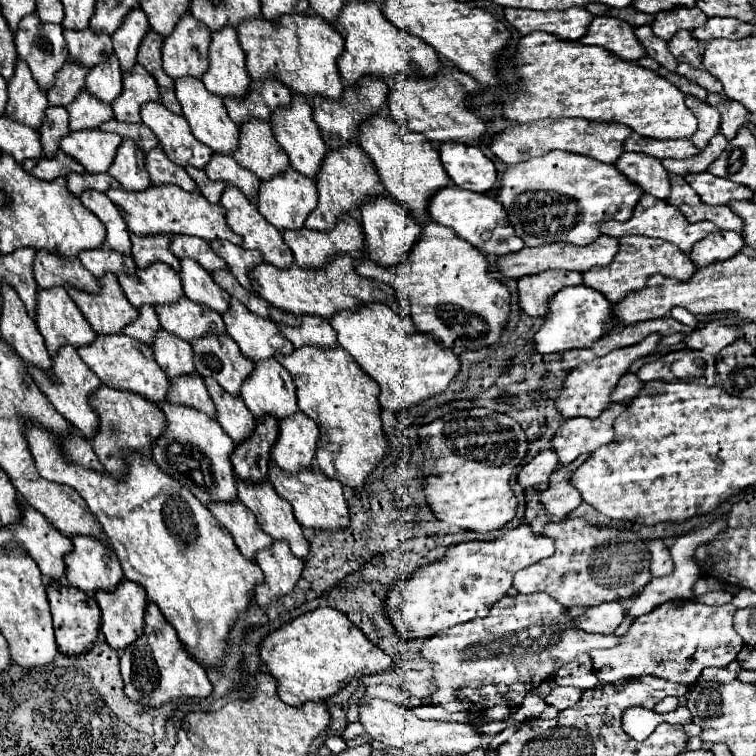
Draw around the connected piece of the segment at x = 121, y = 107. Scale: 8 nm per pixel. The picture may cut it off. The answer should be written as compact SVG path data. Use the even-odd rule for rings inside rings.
M135 65L131 73L123 75L123 93L111 103L111 109L117 121L141 123L141 105L159 99L155 79L141 65Z

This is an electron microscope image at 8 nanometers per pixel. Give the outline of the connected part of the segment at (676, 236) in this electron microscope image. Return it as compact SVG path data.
M643 195L635 207L635 213L629 221L625 223L619 223L619 221L607 221L601 225L601 233L603 235L611 235L611 237L625 237L625 235L647 235L647 237L659 237L663 241L669 241L673 243L675 247L679 247L683 253L689 253L691 247L701 241L703 237L711 235L711 233L719 233L719 227L711 221L697 221L697 223L691 223L683 217L683 213L669 205L667 201L661 201L657 197L651 197L651 195Z

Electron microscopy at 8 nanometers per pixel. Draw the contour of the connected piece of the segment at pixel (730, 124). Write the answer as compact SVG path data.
M709 93L707 103L721 113L721 133L729 141L731 137L735 137L737 129L749 121L747 109L743 109L743 105L739 105L737 101L731 101L723 93Z

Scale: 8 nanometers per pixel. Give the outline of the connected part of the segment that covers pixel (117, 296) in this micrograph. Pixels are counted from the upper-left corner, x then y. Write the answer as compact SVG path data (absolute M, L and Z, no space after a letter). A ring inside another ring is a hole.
M107 273L101 281L99 295L81 293L77 289L67 289L87 323L97 335L115 335L125 329L125 325L133 323L139 317L139 311L129 305L117 277Z

